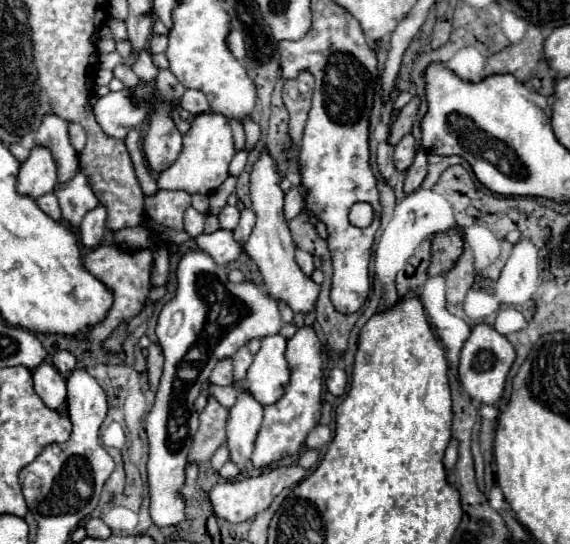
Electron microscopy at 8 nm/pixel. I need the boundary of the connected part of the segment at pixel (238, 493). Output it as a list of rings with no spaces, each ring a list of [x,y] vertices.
[[[292,465],[292,467],[276,467],[270,473],[262,473],[258,477],[242,477],[236,481],[218,483],[210,489],[210,503],[212,503],[214,515],[220,519],[226,519],[230,523],[248,521],[254,515],[268,509],[278,493],[282,493],[286,487],[300,483],[304,477],[306,477],[306,471],[300,465]]]

